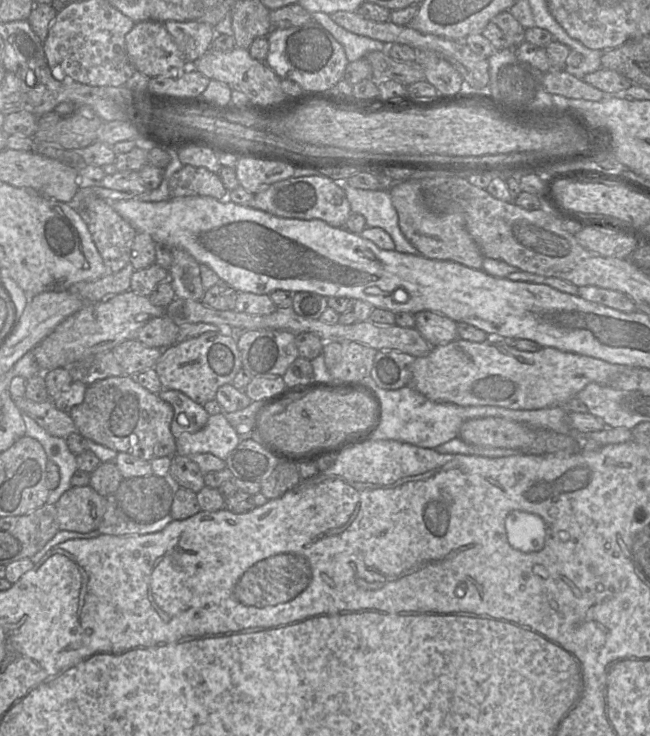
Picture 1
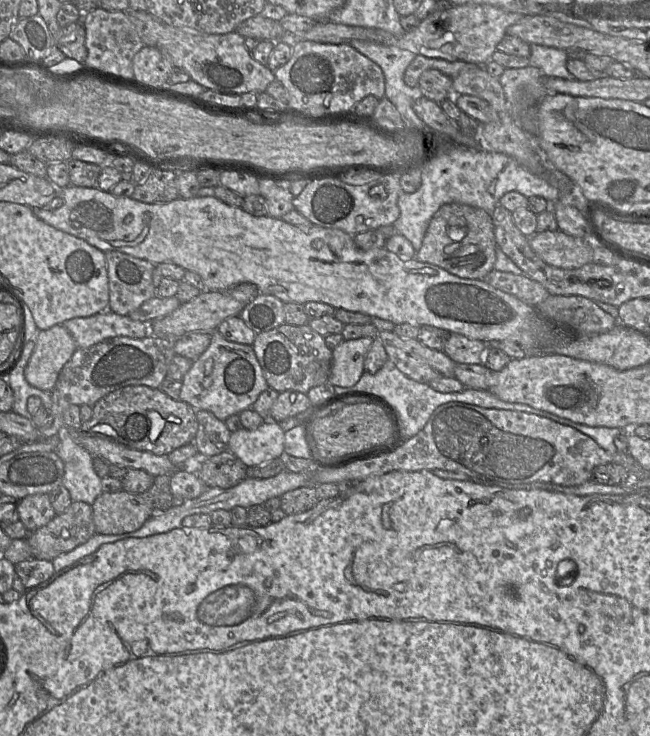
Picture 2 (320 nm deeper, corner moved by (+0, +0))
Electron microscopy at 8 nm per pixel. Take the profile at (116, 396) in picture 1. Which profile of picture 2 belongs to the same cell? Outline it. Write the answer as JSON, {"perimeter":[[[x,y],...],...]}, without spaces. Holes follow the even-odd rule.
{"perimeter":[[[131,385],[117,389],[98,400],[92,416],[80,430],[119,446],[162,456],[193,443],[198,430],[196,410],[181,400],[173,400],[160,389]]]}

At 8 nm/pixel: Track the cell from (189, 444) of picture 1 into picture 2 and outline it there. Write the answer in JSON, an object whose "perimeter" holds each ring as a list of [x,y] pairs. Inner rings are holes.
{"perimeter":[[[265,419],[255,430],[243,427],[231,433],[228,451],[247,467],[258,467],[284,455],[285,431],[278,422]]]}

